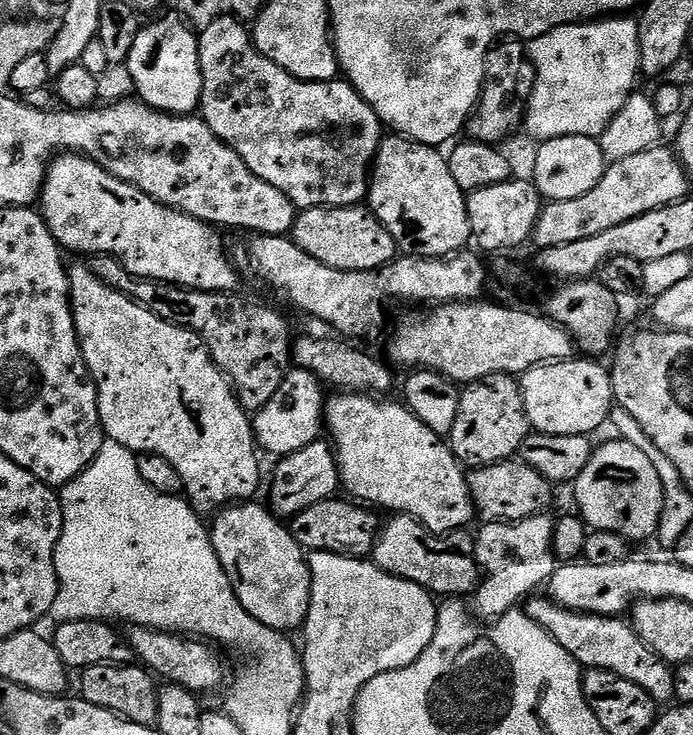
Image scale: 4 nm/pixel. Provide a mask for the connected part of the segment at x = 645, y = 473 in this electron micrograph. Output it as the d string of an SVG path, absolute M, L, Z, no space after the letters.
M611 438L604 445L593 447L590 462L586 462L586 470L574 481L576 488L576 504L579 515L589 529L598 532L613 532L629 542L635 540L652 540L660 528L660 515L664 509L664 491L662 482L658 479L658 470L638 446L619 438Z

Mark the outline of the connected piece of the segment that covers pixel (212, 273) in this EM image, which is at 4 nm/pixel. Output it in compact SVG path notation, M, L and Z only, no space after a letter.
M60 154L48 165L44 189L40 192L38 211L44 217L50 234L61 249L72 252L88 252L98 256L113 256L120 260L132 276L143 280L158 280L162 284L177 284L180 288L193 288L203 292L237 291L240 276L224 253L224 240L213 225L203 224L193 216L187 216L176 208L166 206L147 196L142 190L114 178L88 157L79 154Z

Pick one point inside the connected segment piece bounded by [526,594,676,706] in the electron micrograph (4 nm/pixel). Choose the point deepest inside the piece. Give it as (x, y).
(609, 643)

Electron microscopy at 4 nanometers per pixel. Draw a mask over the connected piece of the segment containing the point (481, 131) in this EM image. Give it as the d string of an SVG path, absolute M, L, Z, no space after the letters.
M519 39L497 43L489 48L484 73L484 84L480 88L480 101L476 111L468 117L466 132L471 139L483 144L503 145L503 140L524 123L526 105L536 85L536 67L528 57L528 49Z

